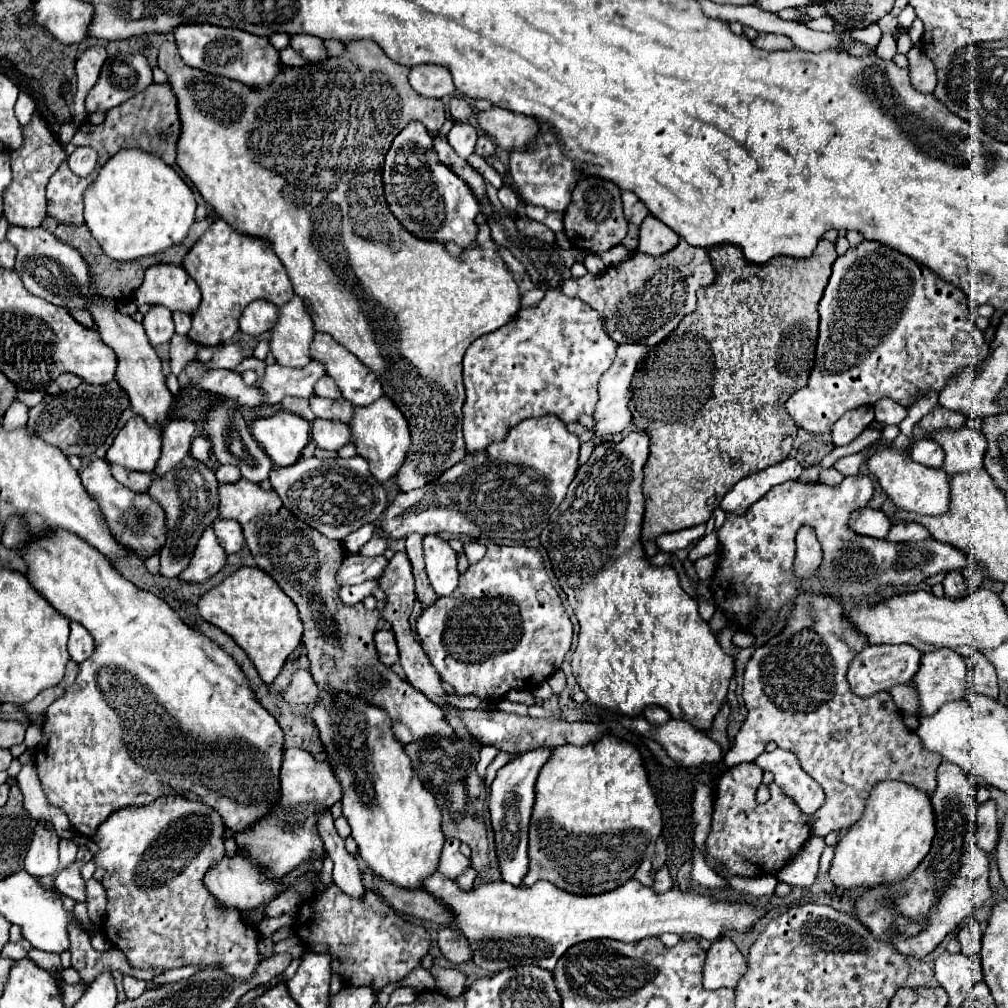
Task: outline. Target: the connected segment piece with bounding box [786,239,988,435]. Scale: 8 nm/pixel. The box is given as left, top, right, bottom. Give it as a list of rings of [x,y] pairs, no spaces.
[[[862,241],[856,249],[848,249],[834,261],[826,291],[818,303],[820,333],[816,343],[816,363],[808,385],[796,391],[786,401],[786,411],[798,427],[812,435],[830,433],[834,423],[852,409],[862,405],[872,407],[878,399],[890,397],[896,403],[910,407],[926,393],[940,393],[948,381],[968,367],[978,367],[986,359],[984,333],[976,327],[976,303],[964,291],[950,283],[942,283],[938,275],[920,267],[898,251]]]

